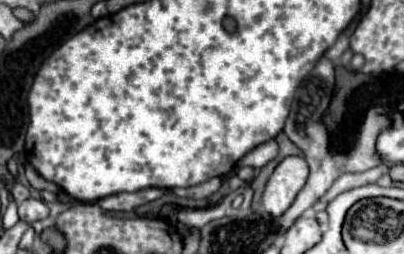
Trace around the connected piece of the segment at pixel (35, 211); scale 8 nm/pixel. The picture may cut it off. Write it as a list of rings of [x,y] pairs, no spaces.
[[[39,200],[39,202],[21,202],[19,204],[19,218],[33,224],[35,220],[43,220],[49,216],[49,208],[46,202]]]

